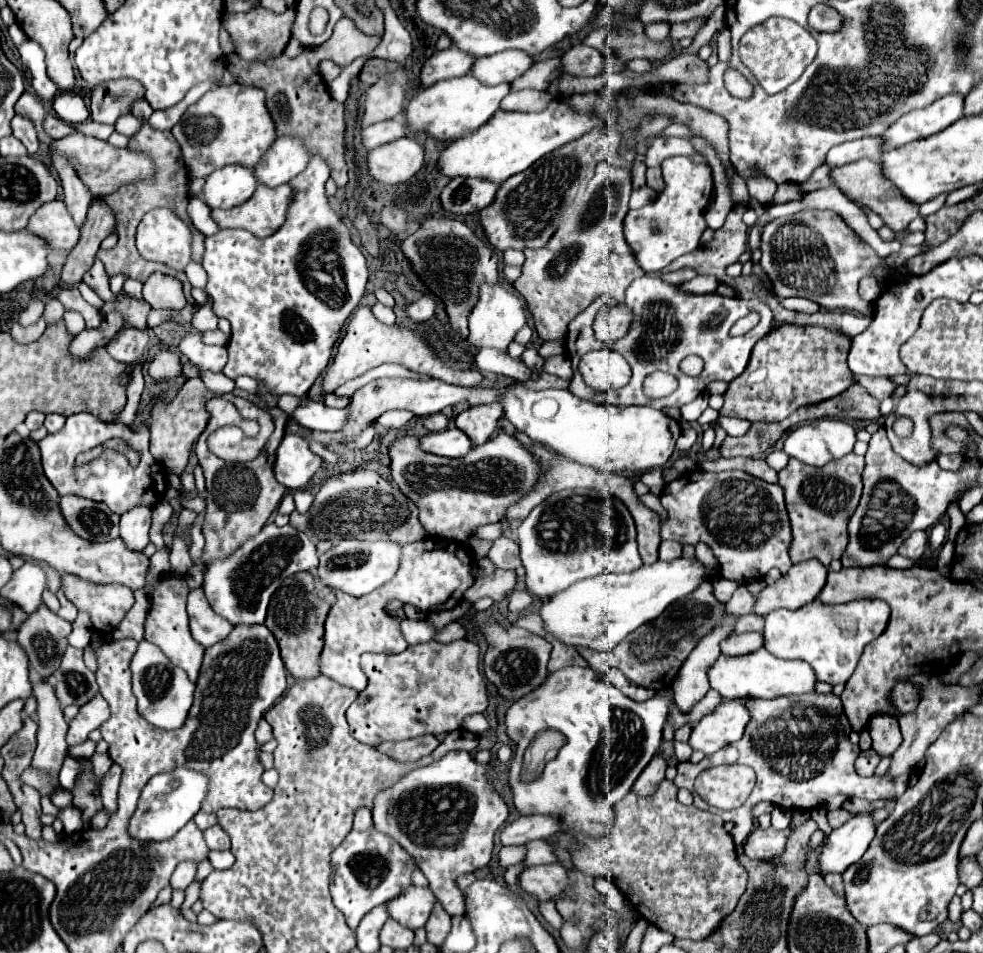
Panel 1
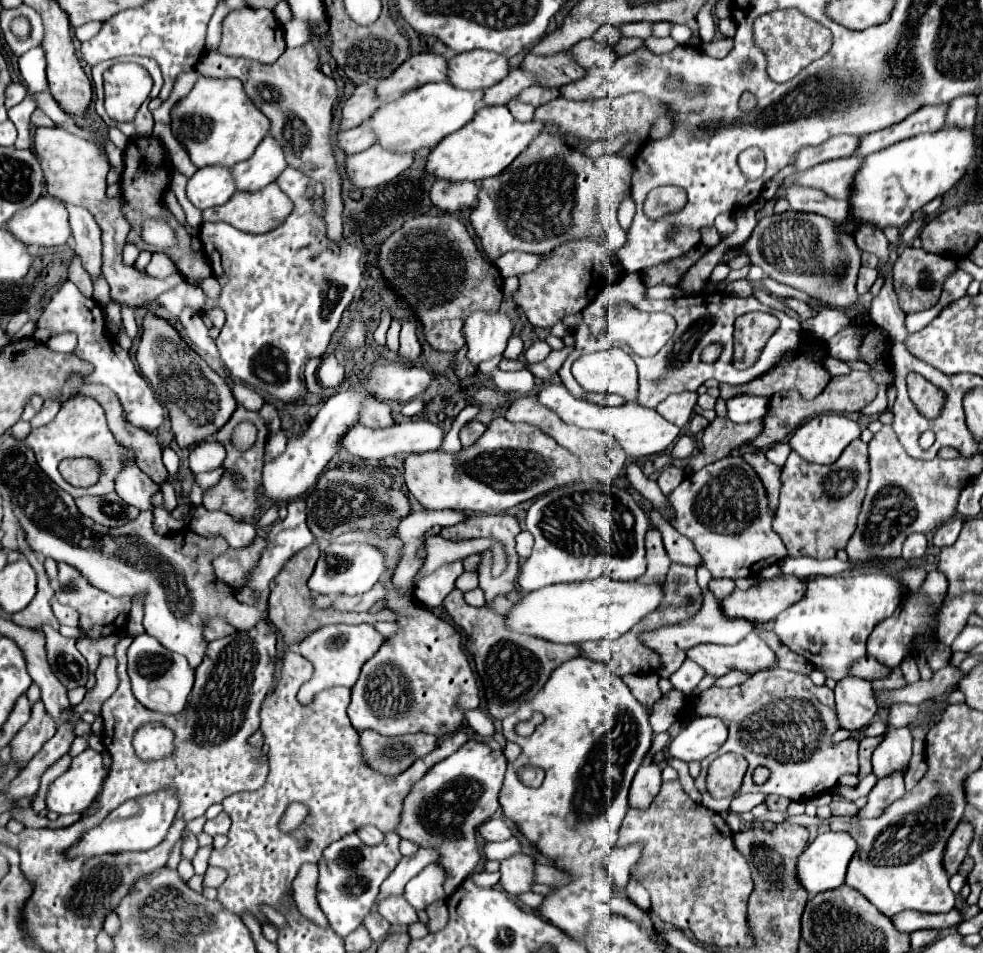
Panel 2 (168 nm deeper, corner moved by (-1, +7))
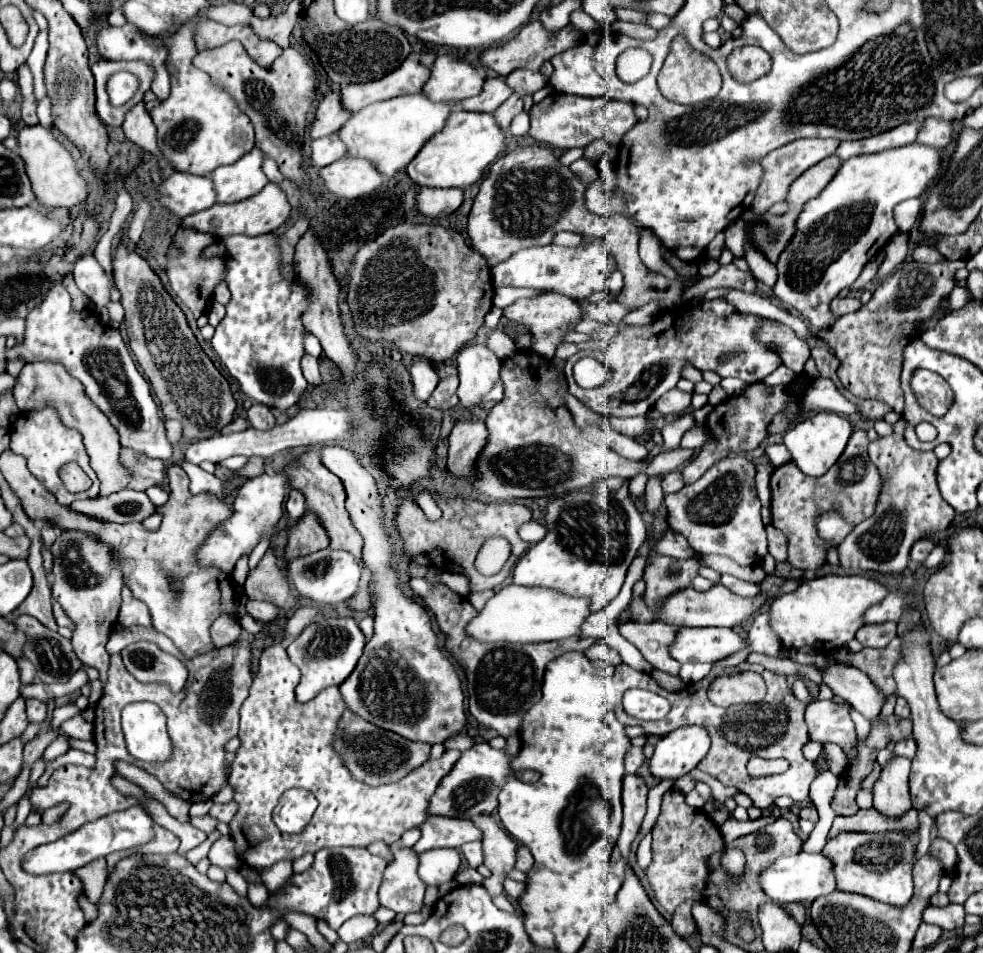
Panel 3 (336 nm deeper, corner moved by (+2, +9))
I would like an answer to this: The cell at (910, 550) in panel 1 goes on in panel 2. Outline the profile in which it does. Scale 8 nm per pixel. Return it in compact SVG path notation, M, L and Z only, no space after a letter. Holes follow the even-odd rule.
M911 534L903 542L903 558L905 560L923 558L925 552L927 552L927 538L923 534Z

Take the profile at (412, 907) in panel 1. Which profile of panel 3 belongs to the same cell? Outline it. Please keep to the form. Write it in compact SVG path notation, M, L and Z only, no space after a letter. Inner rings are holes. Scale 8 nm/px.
M426 850L420 854L420 868L418 874L428 886L440 886L450 882L460 866L460 852L458 850Z

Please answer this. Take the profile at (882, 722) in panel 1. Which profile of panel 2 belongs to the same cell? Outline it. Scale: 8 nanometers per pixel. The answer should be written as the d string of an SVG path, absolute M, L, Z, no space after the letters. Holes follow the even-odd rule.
M887 728L883 742L873 752L873 772L877 778L889 776L895 770L905 770L911 758L909 728Z

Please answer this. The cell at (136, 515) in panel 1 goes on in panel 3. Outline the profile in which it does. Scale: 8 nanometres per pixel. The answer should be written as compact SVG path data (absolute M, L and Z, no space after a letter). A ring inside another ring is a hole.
M58 362L24 364L24 368L20 370L20 376L18 376L18 382L14 386L14 400L22 412L34 410L40 406L50 406L58 412L64 426L74 428L82 434L84 446L90 456L90 464L102 482L98 496L108 496L112 492L126 488L128 472L120 466L120 458L118 458L120 442L118 442L118 434L116 434L114 426L108 422L108 418L100 410L96 410L96 404L84 394L84 386L80 386L80 382L76 382L76 378L72 378L64 370L64 366L60 366Z

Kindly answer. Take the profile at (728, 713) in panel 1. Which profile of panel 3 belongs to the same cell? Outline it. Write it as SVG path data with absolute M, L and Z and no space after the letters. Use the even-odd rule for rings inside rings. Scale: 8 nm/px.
M684 726L660 738L648 768L660 780L676 780L694 770L708 748L710 736L702 726Z

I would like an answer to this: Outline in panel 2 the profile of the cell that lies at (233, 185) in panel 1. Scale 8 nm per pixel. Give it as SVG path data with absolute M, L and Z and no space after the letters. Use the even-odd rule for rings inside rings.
M205 166L197 170L187 184L189 200L201 210L225 204L235 192L235 180L225 166Z

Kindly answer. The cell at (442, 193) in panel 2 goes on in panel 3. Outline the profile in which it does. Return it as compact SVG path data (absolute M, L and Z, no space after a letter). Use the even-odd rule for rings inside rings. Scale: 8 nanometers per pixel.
M420 188L416 194L418 212L428 218L442 218L452 214L462 204L460 188Z

